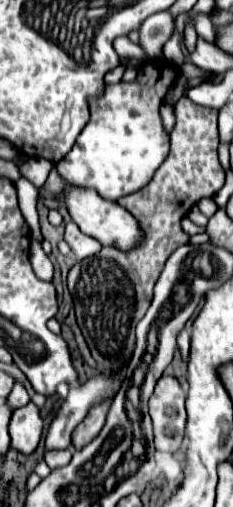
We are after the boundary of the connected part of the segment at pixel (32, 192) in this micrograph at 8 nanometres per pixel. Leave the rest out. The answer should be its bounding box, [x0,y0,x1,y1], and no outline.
[16,178,42,240]

